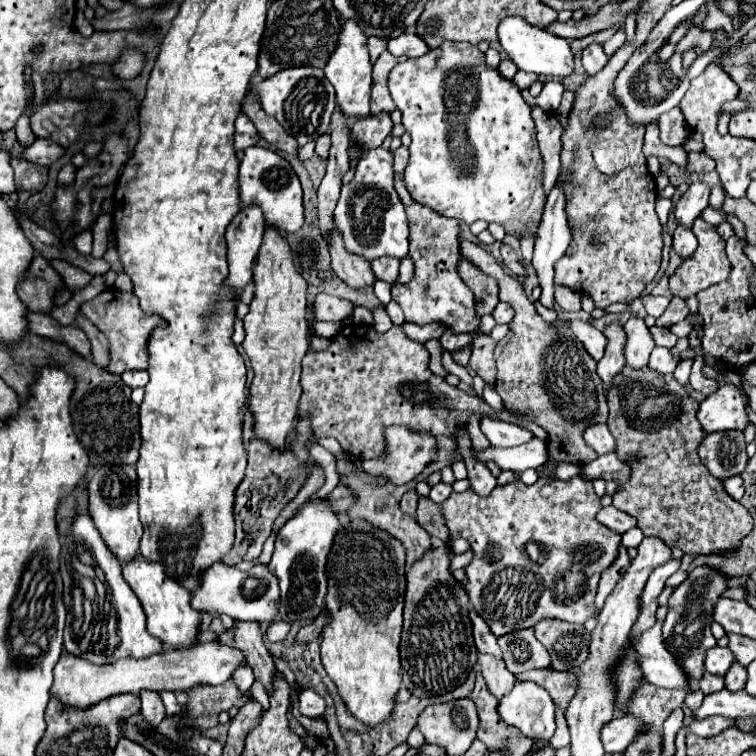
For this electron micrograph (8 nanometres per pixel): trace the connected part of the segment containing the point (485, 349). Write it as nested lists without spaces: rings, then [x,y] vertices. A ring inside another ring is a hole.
[[[481,336],[473,342],[473,352],[471,352],[471,368],[489,384],[495,380],[495,358],[493,358],[493,348],[495,340],[489,336]]]

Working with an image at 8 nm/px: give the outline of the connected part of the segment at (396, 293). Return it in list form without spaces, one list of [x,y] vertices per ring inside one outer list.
[[[395,174],[395,190],[405,204],[405,212],[409,218],[409,256],[415,262],[415,276],[407,284],[393,284],[393,298],[399,302],[401,310],[405,312],[407,322],[427,324],[427,322],[443,322],[453,332],[473,332],[477,330],[479,318],[475,314],[475,296],[463,284],[457,274],[457,262],[461,260],[459,252],[459,222],[439,212],[425,208],[423,204],[415,202],[405,184],[403,174]]]

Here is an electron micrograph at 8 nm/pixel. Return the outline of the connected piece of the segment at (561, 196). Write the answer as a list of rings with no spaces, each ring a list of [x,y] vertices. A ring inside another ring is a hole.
[[[553,186],[547,196],[543,224],[539,226],[539,238],[535,238],[533,252],[533,268],[537,270],[539,286],[543,288],[539,302],[543,302],[547,308],[553,308],[553,266],[565,254],[569,242],[571,232],[565,216],[565,192],[563,188]]]

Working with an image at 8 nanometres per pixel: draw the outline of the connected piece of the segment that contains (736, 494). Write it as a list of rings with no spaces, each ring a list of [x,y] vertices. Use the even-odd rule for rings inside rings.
[[[741,476],[723,480],[723,486],[725,486],[725,492],[727,492],[731,498],[741,500],[741,496],[743,496],[743,480],[741,480]]]

